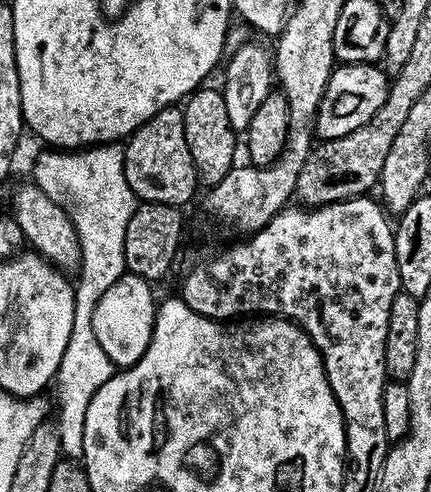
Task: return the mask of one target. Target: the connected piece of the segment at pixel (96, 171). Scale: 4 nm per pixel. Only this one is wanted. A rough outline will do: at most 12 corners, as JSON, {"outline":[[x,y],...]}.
{"outline":[[121,143],[44,151],[31,179],[81,244],[74,326],[54,377],[60,450],[114,375],[91,318],[126,272],[138,199]]}

